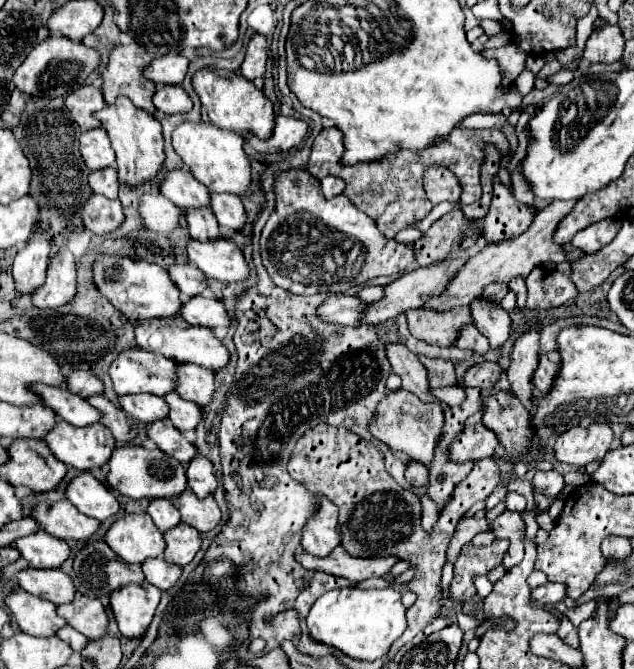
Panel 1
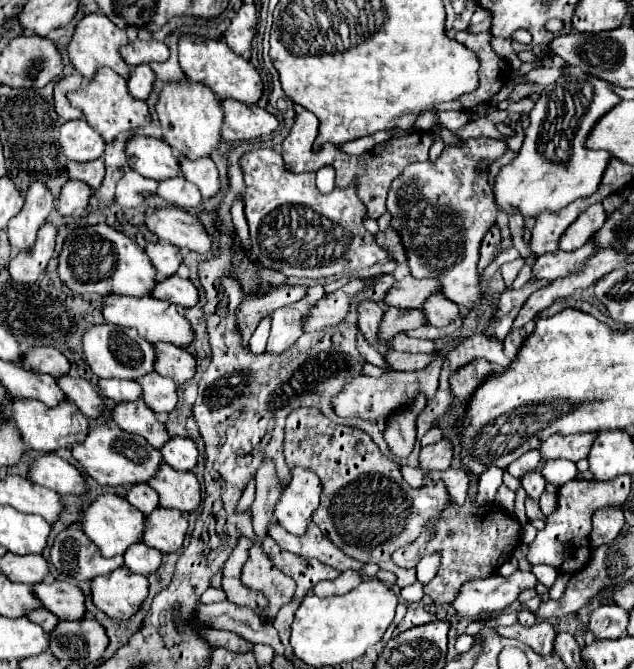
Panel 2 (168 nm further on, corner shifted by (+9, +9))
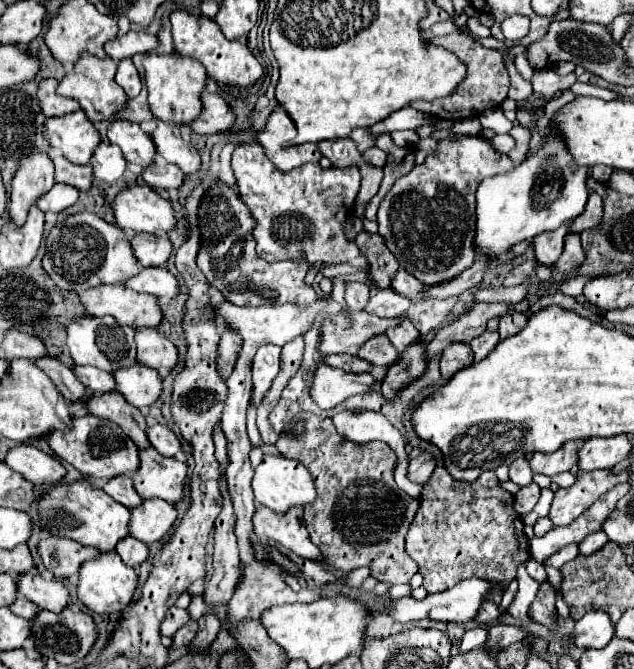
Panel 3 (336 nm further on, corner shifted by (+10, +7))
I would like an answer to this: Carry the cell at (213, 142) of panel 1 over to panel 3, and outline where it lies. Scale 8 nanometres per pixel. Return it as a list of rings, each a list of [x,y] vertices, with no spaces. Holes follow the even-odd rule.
[[[177,52],[171,54],[145,54],[145,86],[149,90],[149,106],[151,112],[163,122],[173,122],[177,126],[189,124],[201,114],[201,92],[205,88],[205,68],[201,62],[181,56]]]

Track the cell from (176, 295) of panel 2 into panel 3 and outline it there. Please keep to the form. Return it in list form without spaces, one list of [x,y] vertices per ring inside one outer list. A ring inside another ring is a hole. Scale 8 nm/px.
[[[151,266],[151,268],[141,268],[139,274],[131,276],[129,280],[125,280],[125,286],[129,286],[135,292],[145,292],[145,294],[153,294],[153,296],[167,296],[167,298],[175,298],[177,296],[177,288],[179,282],[175,280],[175,276],[161,268],[161,266]]]

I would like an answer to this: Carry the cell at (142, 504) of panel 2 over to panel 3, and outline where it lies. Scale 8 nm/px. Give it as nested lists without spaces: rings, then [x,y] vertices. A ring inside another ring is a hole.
[[[121,474],[121,476],[111,478],[111,480],[103,486],[103,490],[105,490],[113,500],[117,500],[117,502],[123,504],[123,506],[127,506],[129,510],[131,510],[133,506],[139,506],[139,504],[141,504],[139,494],[133,490],[131,474]]]

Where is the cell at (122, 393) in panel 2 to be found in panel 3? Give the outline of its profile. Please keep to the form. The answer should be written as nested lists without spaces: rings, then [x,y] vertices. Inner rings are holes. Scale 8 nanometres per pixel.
[[[75,364],[73,372],[79,378],[79,382],[85,388],[89,388],[93,394],[105,394],[109,390],[115,390],[113,376],[109,372],[105,372],[105,370],[99,370],[99,368],[93,368],[93,366]]]

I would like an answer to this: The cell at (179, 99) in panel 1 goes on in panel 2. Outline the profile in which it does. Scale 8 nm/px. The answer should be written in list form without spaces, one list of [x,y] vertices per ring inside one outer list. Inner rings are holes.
[[[148,64],[134,66],[130,72],[130,80],[128,80],[130,94],[134,94],[140,100],[148,100],[148,96],[152,94],[152,88],[154,88],[154,80],[156,80],[156,74]]]

